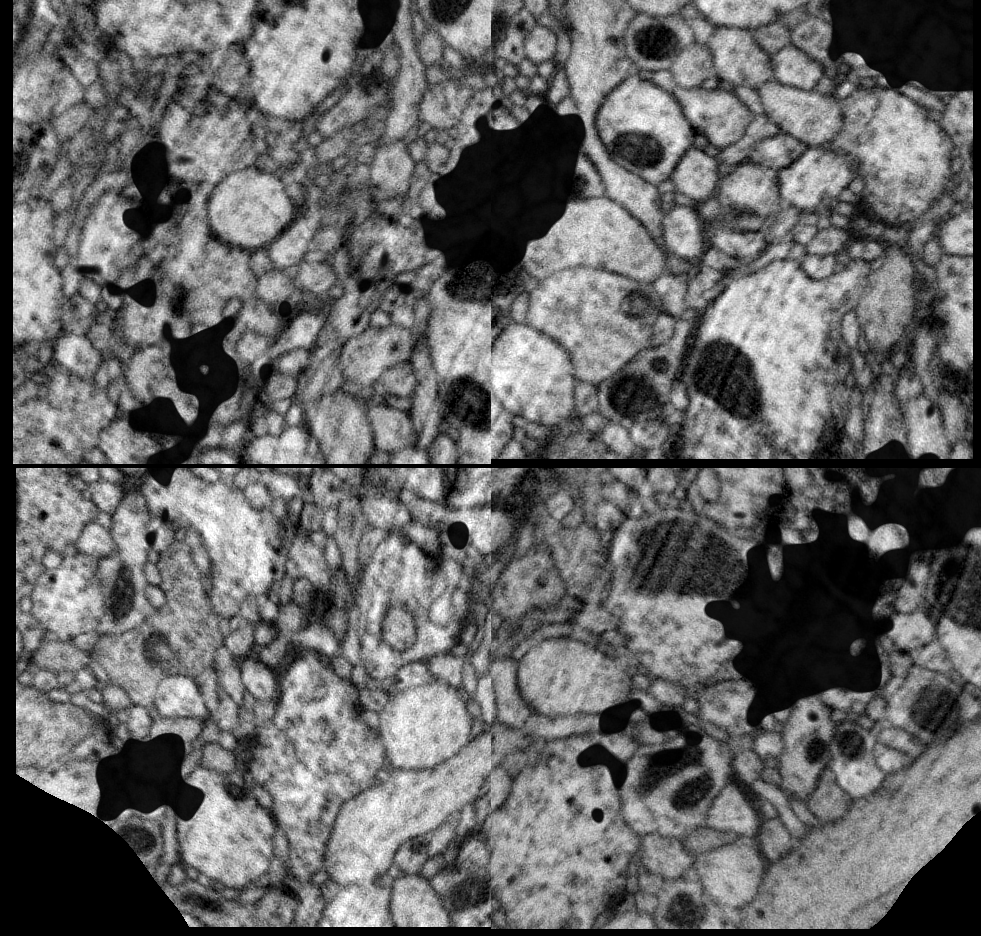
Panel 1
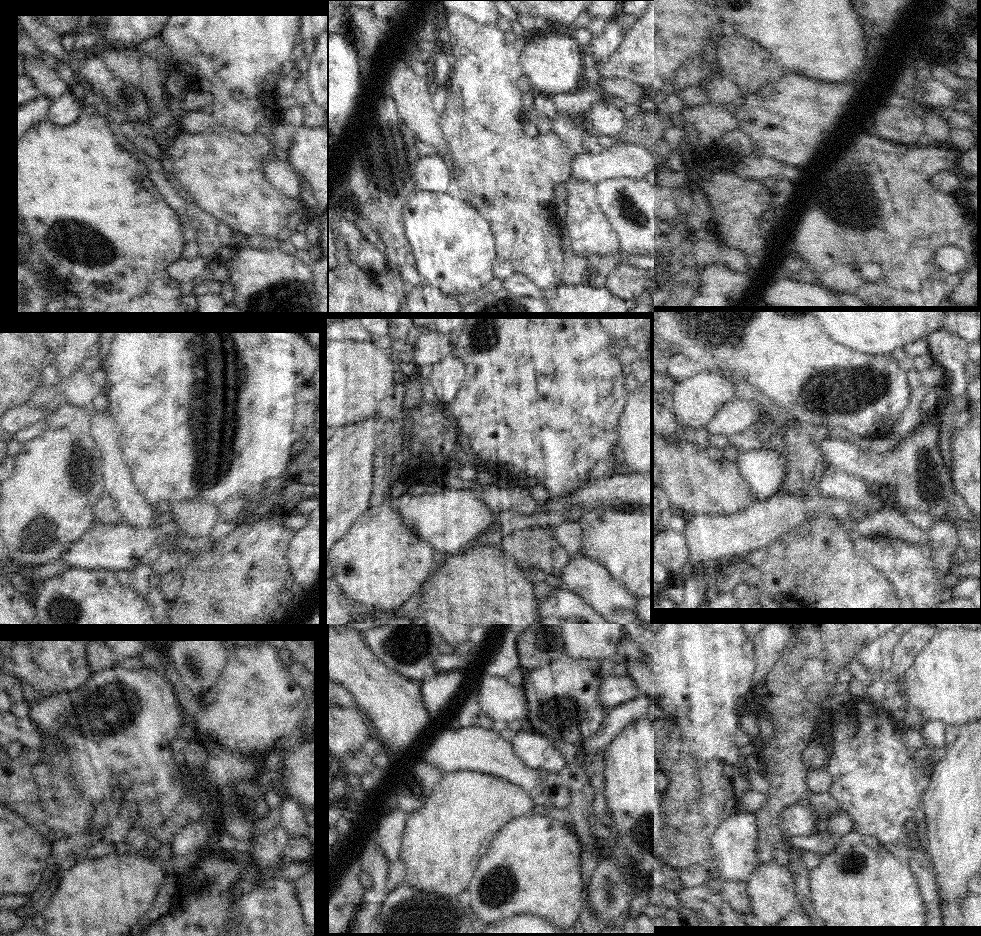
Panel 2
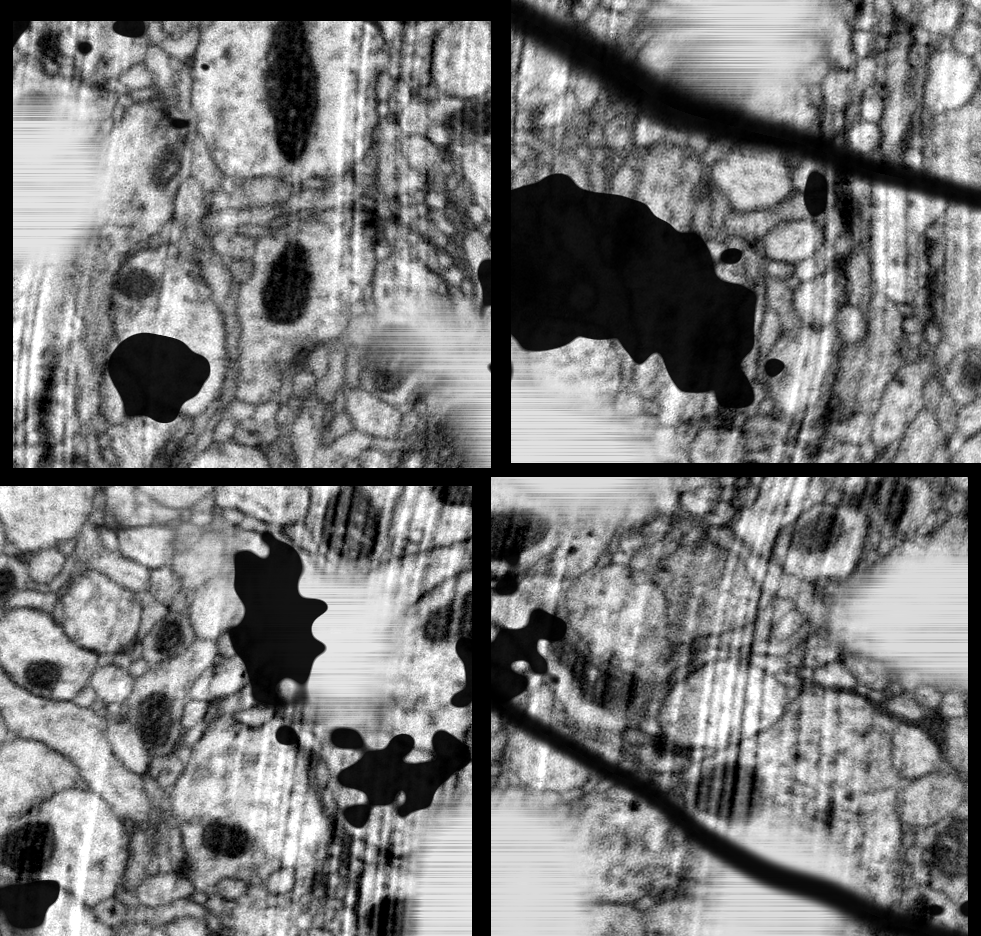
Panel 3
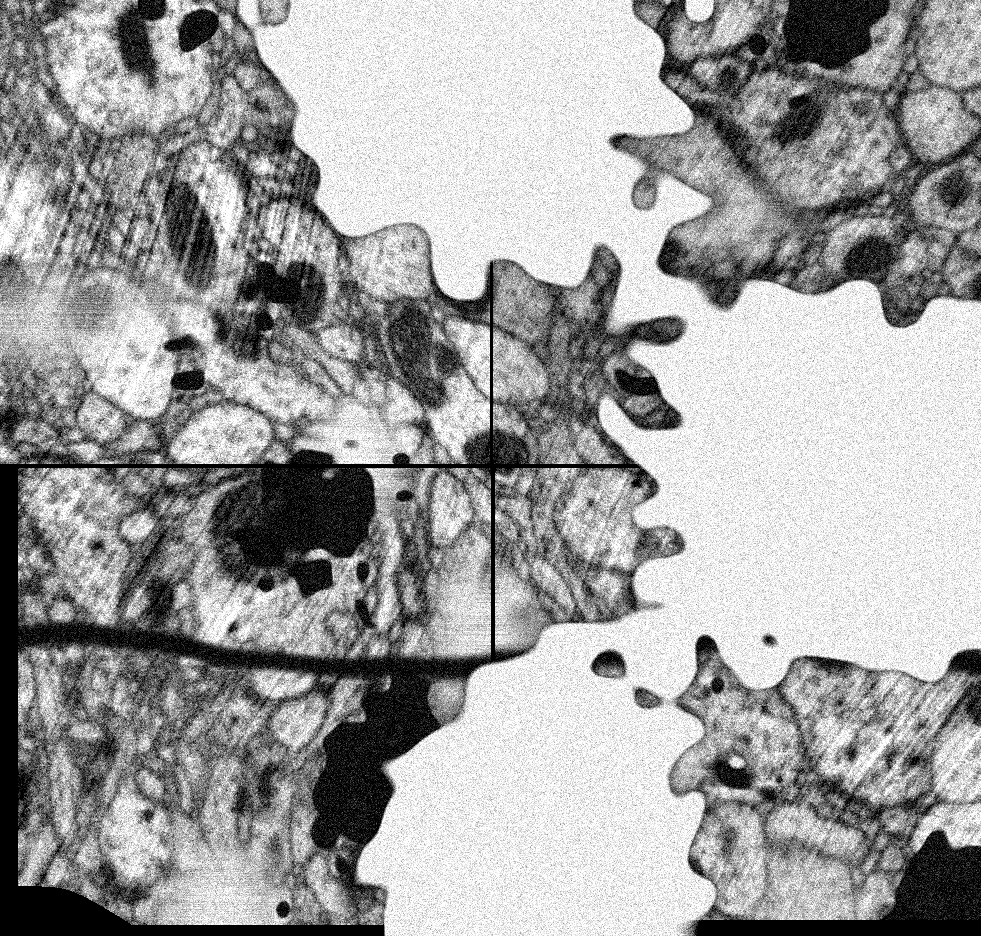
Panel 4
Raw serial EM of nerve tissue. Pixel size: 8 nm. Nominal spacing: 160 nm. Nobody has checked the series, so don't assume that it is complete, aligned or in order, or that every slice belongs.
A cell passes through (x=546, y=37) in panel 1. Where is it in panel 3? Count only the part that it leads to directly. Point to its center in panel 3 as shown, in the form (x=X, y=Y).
(x=421, y=153)

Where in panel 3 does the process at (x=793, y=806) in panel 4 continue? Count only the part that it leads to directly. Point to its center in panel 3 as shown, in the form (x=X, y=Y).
(x=686, y=930)

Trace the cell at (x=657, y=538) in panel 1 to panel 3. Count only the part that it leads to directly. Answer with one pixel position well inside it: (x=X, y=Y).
(x=821, y=545)

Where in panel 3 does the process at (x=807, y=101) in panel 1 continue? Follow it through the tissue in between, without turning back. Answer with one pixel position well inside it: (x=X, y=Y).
(x=204, y=562)

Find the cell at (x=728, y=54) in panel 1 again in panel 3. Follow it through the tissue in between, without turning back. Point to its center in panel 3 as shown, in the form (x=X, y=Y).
(x=133, y=575)

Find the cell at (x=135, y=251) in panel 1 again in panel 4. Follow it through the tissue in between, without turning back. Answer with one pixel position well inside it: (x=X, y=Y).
(x=137, y=526)

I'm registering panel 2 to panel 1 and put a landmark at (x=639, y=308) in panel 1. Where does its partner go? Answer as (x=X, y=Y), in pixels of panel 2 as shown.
(x=549, y=842)

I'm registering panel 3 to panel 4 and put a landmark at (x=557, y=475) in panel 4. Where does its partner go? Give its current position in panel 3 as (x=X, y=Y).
(x=573, y=564)

